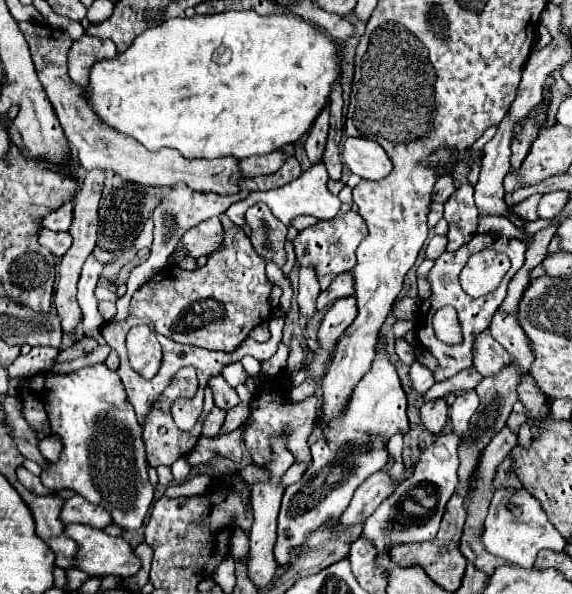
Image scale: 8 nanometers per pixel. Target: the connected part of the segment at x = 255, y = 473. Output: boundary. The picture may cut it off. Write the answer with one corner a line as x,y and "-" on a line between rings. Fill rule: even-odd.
250,464
250,466
246,466
246,468
242,470
240,478
242,478
242,480
246,480
248,484
254,484
254,482
266,480
266,478
268,478
268,474
266,474
266,472
264,472
264,468
260,468
258,464

